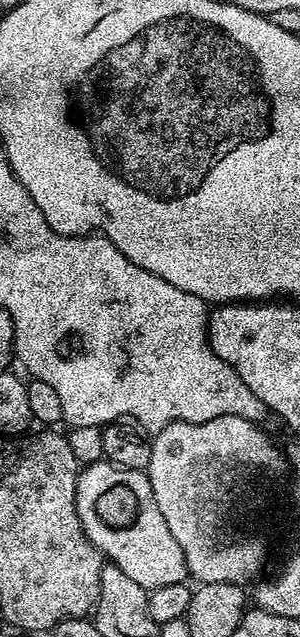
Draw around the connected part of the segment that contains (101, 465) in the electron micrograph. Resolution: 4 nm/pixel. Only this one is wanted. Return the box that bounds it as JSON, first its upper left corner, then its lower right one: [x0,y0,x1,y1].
[76,459,188,591]

